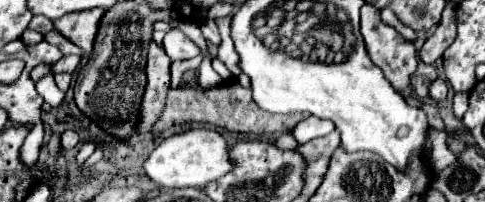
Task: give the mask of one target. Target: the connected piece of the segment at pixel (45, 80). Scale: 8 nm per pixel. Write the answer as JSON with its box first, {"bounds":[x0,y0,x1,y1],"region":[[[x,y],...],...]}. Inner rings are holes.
{"bounds":[36,75,64,107],"region":[[[46,75],[42,77],[38,83],[36,83],[36,89],[38,93],[44,97],[44,101],[52,107],[60,105],[60,99],[64,99],[64,93],[58,89],[56,81],[54,81],[54,75]]]}

